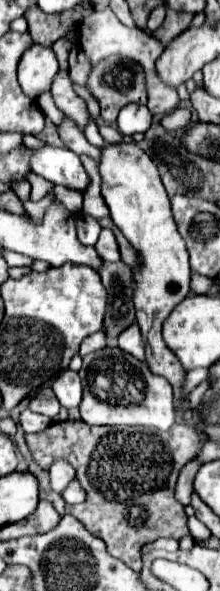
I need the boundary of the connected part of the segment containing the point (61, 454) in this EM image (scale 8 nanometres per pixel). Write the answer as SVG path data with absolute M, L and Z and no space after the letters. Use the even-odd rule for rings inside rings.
M65 420L55 422L47 430L39 434L25 434L27 446L33 452L39 466L45 470L51 460L65 458L73 464L77 470L77 480L87 492L87 500L79 506L69 506L67 514L75 516L91 534L101 538L107 544L107 550L123 560L131 570L139 572L141 562L141 546L147 542L153 542L157 538L175 538L181 540L189 534L187 530L187 516L183 512L183 506L175 500L175 482L181 472L181 468L197 454L197 448L201 444L201 438L193 426L187 426L183 422L175 424L173 430L161 432L161 430L149 430L141 426L89 426L83 420Z

